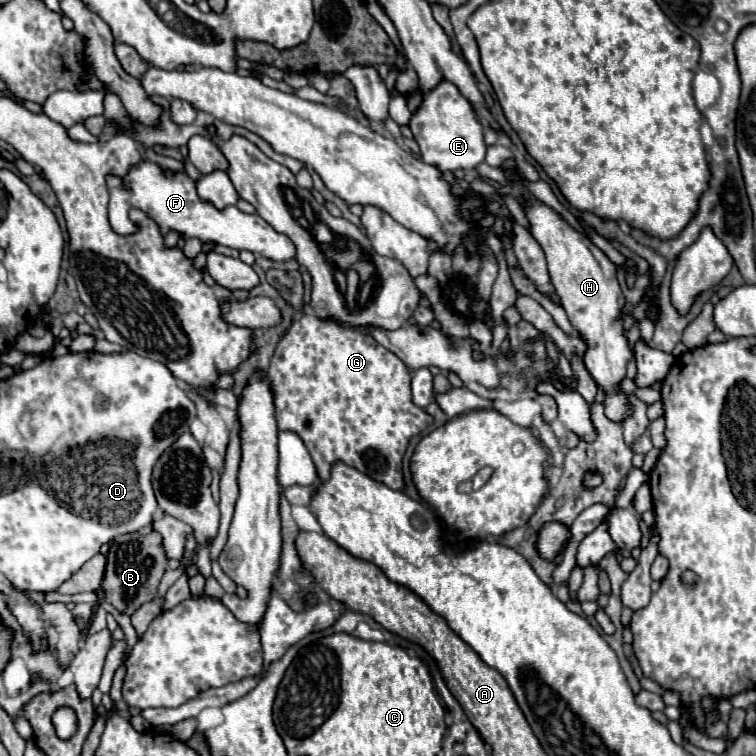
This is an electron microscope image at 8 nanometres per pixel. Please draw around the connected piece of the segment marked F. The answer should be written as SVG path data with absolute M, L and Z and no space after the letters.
M148 159L140 161L138 165L134 165L130 169L130 173L120 179L120 177L108 177L108 189L110 189L110 207L108 207L108 213L110 213L110 225L114 227L116 233L120 235L130 235L136 231L136 225L130 221L128 217L128 209L130 207L138 207L142 209L148 217L152 217L160 231L166 235L170 229L176 229L178 233L182 233L184 237L198 237L202 243L218 243L218 245L228 245L232 249L248 249L256 255L262 255L262 257L268 257L272 261L290 261L294 259L294 245L290 241L290 237L286 237L284 233L278 233L274 229L270 229L270 225L266 225L266 221L262 221L262 217L258 215L246 215L242 213L238 207L226 207L222 211L218 211L214 205L210 203L204 203L198 193L196 193L196 187L194 187L194 181L184 175L184 173L174 173L174 177L166 177L164 175L164 169Z

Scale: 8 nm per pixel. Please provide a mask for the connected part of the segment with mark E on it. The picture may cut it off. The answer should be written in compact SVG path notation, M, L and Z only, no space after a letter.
M440 81L434 89L422 91L422 103L410 117L410 131L414 141L420 147L420 155L424 163L436 165L442 171L456 171L456 169L474 169L484 161L486 143L482 135L482 123L474 113L470 101L458 91L458 87L450 81Z

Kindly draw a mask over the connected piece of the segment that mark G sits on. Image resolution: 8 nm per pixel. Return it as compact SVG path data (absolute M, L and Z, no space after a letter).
M304 315L292 323L290 331L280 339L268 369L270 385L274 385L274 409L280 431L294 431L306 443L316 473L324 481L324 469L336 461L358 469L360 473L388 485L390 489L404 491L402 457L414 435L424 431L434 419L422 407L412 403L410 369L388 349L378 345L370 335L354 329L326 323L314 315Z

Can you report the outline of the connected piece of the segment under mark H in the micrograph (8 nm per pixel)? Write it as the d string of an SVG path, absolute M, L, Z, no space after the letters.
M530 203L524 205L524 211L532 225L532 237L546 253L552 285L556 287L562 307L572 327L586 343L584 365L598 389L604 391L604 413L610 421L622 423L632 415L632 403L628 401L628 395L620 391L620 383L626 377L626 365L632 359L632 349L622 327L622 309L626 299L616 277L618 267L590 239L574 231L552 207Z

